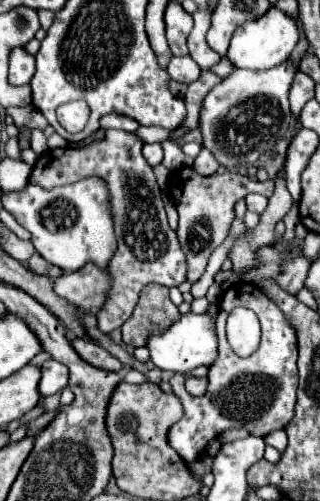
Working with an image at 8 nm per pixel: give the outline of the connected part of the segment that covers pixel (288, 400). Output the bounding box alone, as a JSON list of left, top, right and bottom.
[167,284,297,462]

